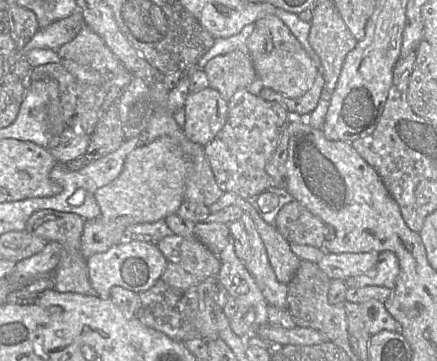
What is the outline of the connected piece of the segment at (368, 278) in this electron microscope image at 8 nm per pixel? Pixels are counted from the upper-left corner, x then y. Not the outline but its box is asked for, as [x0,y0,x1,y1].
[345,251,399,289]

